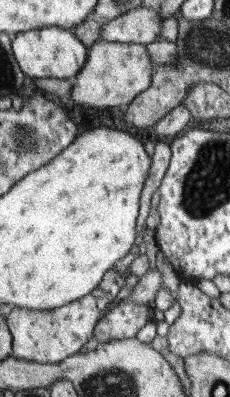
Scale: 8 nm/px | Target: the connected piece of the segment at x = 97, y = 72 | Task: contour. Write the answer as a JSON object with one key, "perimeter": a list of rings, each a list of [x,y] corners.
{"perimeter":[[[97,40],[89,48],[85,67],[72,79],[73,86],[68,102],[79,108],[101,109],[102,111],[116,105],[126,107],[151,85],[152,66],[153,61],[149,59],[147,44],[111,43],[111,41]]]}

